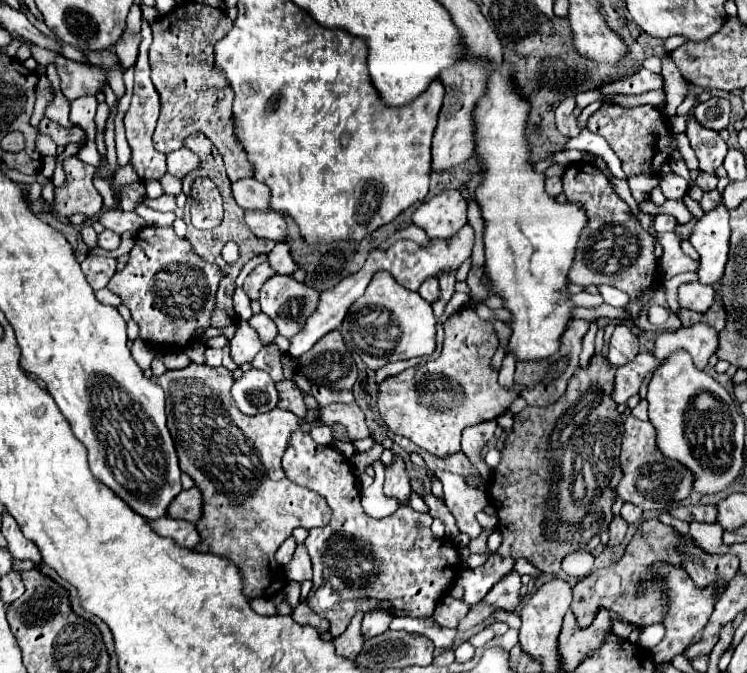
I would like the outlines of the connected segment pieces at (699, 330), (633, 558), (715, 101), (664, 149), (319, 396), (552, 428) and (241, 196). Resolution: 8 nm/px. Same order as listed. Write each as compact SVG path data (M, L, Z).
M695 324L691 328L679 328L675 332L663 332L655 340L655 356L667 358L669 352L685 350L691 354L695 366L703 370L717 350L717 332L707 324Z
M647 520L637 530L647 530L647 534L643 534L643 538L639 538L639 532L635 532L631 542L627 544L627 550L625 550L621 560L609 564L607 568L591 572L589 576L585 576L581 582L575 584L571 612L575 614L579 626L583 626L583 628L591 626L595 612L599 608L613 610L625 622L637 624L641 628L655 624L655 622L661 622L661 618L665 616L665 596L663 596L659 582L651 580L649 566L657 560L679 566L679 562L677 562L679 556L675 552L679 538L677 538L677 534L673 534L671 526L665 526L659 520Z
M713 96L707 102L701 102L695 108L695 118L703 128L711 128L715 132L721 132L729 124L729 100Z
M603 102L601 108L589 116L587 130L603 136L607 140L611 150L623 162L623 172L627 174L627 178L633 178L639 174L657 174L659 176L661 168L669 162L673 152L681 152L689 170L695 170L695 152L691 150L691 146L687 142L687 134L671 134L665 116L649 104L623 108L613 102Z
M313 384L311 386L311 394L315 396L317 404L323 408L323 406L329 406L333 402L351 402L353 400L353 392L347 392L347 390L331 390L327 386L317 386Z
M593 356L591 366L587 370L577 368L577 372L573 374L573 378L569 380L569 386L565 390L565 394L547 408L533 408L527 406L523 412L519 412L515 416L515 424L513 424L513 434L507 438L505 448L503 448L503 458L501 464L497 466L497 470L493 470L491 480L487 484L487 498L489 502L493 502L493 508L497 512L499 518L499 532L503 534L503 544L499 546L497 554L499 556L511 556L511 558L527 558L535 568L539 568L541 572L549 572L549 574L557 574L561 570L561 560L563 556L567 556L569 552L577 552L577 550L585 550L591 552L597 548L599 544L599 534L603 530L607 530L607 526L611 524L611 506L615 502L615 484L621 478L621 464L619 464L619 446L621 446L621 434L623 434L623 416L615 410L615 402L611 400L611 390L613 390L613 380L615 380L615 370L609 368L603 360L603 356Z
M255 178L237 180L237 182L231 184L231 188L233 188L233 196L235 196L235 200L237 200L237 204L241 208L247 208L247 210L271 210L271 206L269 206L271 192L267 190L267 186L263 186Z

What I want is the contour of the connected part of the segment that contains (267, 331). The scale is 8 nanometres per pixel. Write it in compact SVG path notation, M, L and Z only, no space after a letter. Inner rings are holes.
M263 312L253 314L253 316L249 318L249 324L259 332L263 344L269 344L269 342L277 336L277 328L275 328L273 320L271 320L267 314L263 314Z

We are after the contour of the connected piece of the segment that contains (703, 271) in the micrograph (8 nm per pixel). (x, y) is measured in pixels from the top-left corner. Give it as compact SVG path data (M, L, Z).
M721 204L719 208L705 214L693 228L689 238L693 248L699 252L699 282L713 284L725 270L729 252L729 212Z

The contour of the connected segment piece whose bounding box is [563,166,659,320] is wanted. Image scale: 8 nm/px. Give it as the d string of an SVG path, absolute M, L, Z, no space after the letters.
M571 166L563 178L563 194L567 202L579 202L587 208L587 226L579 238L579 250L575 254L575 262L571 266L571 274L567 274L569 282L579 286L613 286L629 294L629 304L623 306L625 312L635 320L641 310L653 298L659 286L659 268L653 252L653 238L643 230L639 218L633 210L613 192L609 180L599 170L589 170L585 174L585 166Z

